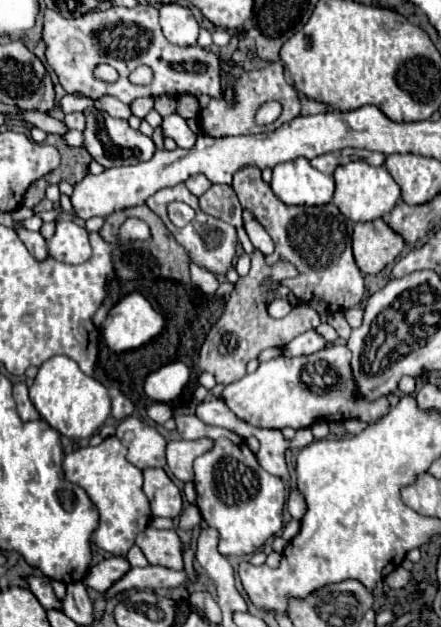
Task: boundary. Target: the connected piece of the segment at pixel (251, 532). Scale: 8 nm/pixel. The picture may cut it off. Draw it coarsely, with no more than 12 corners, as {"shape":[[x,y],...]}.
{"shape":[[195,415],[197,507],[219,553],[245,557],[281,531],[285,485],[245,439]]}

